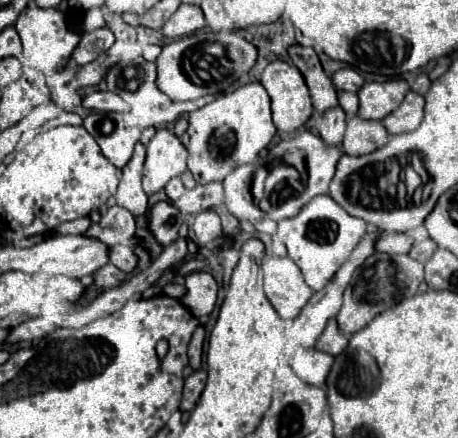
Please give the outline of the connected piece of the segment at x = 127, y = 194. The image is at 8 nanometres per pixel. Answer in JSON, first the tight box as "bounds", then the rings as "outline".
{"bounds":[116,143,148,215],"outline":[[[142,143],[136,145],[132,159],[122,167],[122,179],[116,191],[116,203],[128,209],[132,215],[146,215],[148,195],[142,189],[142,165],[146,149]]]}

